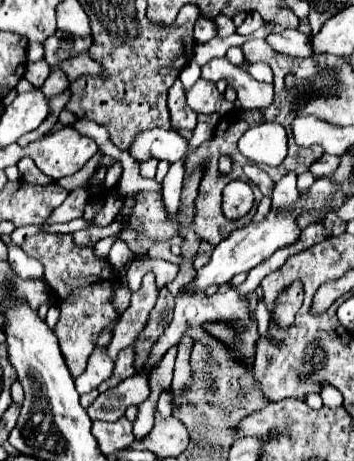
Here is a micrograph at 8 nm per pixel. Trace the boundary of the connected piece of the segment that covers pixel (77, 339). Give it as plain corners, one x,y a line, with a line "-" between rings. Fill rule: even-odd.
70,232
68,234
36,234
36,236
28,238
28,240
24,240
22,250
30,258
36,258
38,262
44,264
44,278
48,280
48,284
56,292
56,298
60,300
58,302
60,320
58,320
54,332
56,332
56,336
60,340
60,350
62,350
62,356
64,356
64,360
66,360
72,376
78,376
78,374
84,372
90,354
96,348
100,332
106,326
116,326
116,322
120,322
120,314
116,312
114,302
112,302
114,300
112,290
116,290
116,278
118,278
118,274
116,274
116,270
114,270
114,266
110,264
108,258
98,258
94,254
94,248
76,246
74,244
74,234
70,234

